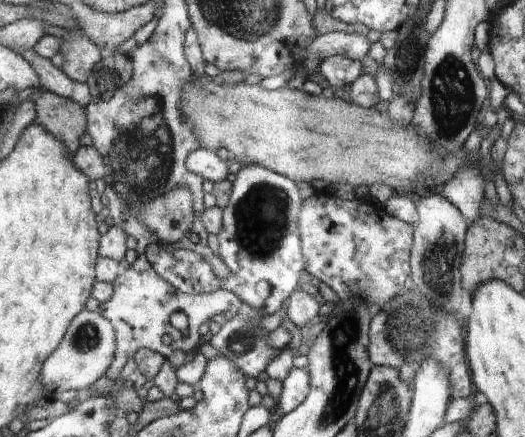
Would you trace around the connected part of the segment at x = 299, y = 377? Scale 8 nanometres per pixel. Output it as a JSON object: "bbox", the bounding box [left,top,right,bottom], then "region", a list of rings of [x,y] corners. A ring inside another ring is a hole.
{"bbox":[277,369,309,417],"region":[[[293,369],[282,382],[279,400],[277,400],[277,411],[281,417],[297,410],[309,394],[308,374],[304,369]]]}

